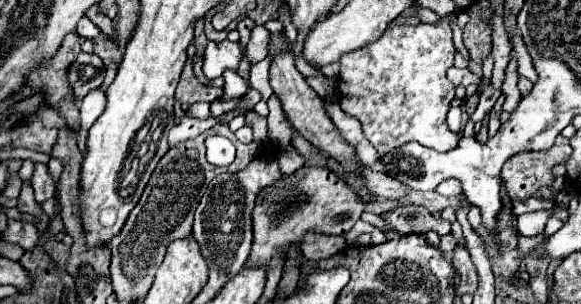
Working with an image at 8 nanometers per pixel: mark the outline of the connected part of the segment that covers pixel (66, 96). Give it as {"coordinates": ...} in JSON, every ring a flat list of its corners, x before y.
{"coordinates":[[73,31,65,35,65,41,57,55,43,67,35,69,29,75,29,81,35,89,41,89,45,93,47,103,59,111,61,119,65,121,65,127,79,135,81,123,79,123,79,105,73,95,73,87,69,85,69,67,81,53,81,37]]}

